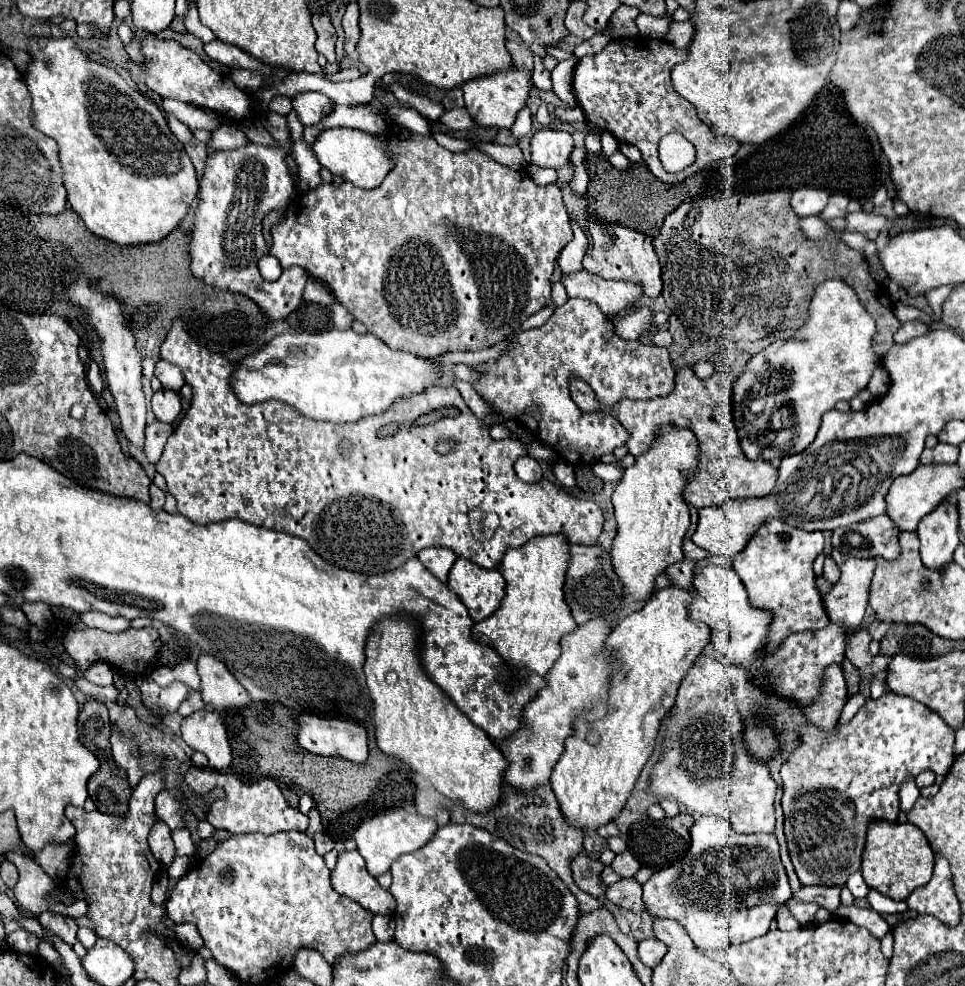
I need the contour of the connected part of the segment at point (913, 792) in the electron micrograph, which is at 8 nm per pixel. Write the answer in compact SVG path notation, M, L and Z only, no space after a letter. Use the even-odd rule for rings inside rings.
M909 781L909 783L903 783L901 787L901 811L903 813L909 813L915 805L915 801L919 799L919 789L915 785L915 781Z

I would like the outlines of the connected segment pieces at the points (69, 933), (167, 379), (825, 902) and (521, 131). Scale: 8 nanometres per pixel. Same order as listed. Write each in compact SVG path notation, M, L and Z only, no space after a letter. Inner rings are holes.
M41 913L39 917L39 923L49 929L53 935L57 935L59 939L63 939L67 945L73 945L77 943L77 923L71 919L71 917L63 917L63 915L57 915L57 913Z
M159 361L157 367L155 367L155 375L157 379L161 381L161 385L165 389L171 389L171 391L179 391L183 385L185 385L185 377L181 373L181 369L169 361Z
M801 887L793 897L801 901L813 901L827 911L833 911L839 905L839 887Z
M523 107L523 111L519 111L517 121L509 131L517 141L521 141L531 131L531 111L529 111L529 107Z

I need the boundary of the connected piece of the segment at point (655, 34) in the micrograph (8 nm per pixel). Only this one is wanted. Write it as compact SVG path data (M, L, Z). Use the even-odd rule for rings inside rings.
M641 13L635 19L641 35L651 37L651 39L663 39L665 33L669 31L671 21L673 21L671 17L653 17L653 15L645 15L645 13Z

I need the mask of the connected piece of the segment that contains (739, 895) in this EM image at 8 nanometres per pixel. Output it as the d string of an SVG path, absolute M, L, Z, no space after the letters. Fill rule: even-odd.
M701 817L699 821L695 821L689 833L691 845L687 849L687 855L671 867L655 871L651 879L643 883L643 903L647 913L657 919L679 921L699 951L717 951L755 939L755 923L771 923L775 919L777 907L787 903L793 895L785 867L779 859L779 843L775 835L741 835L731 827L731 823L719 817Z

